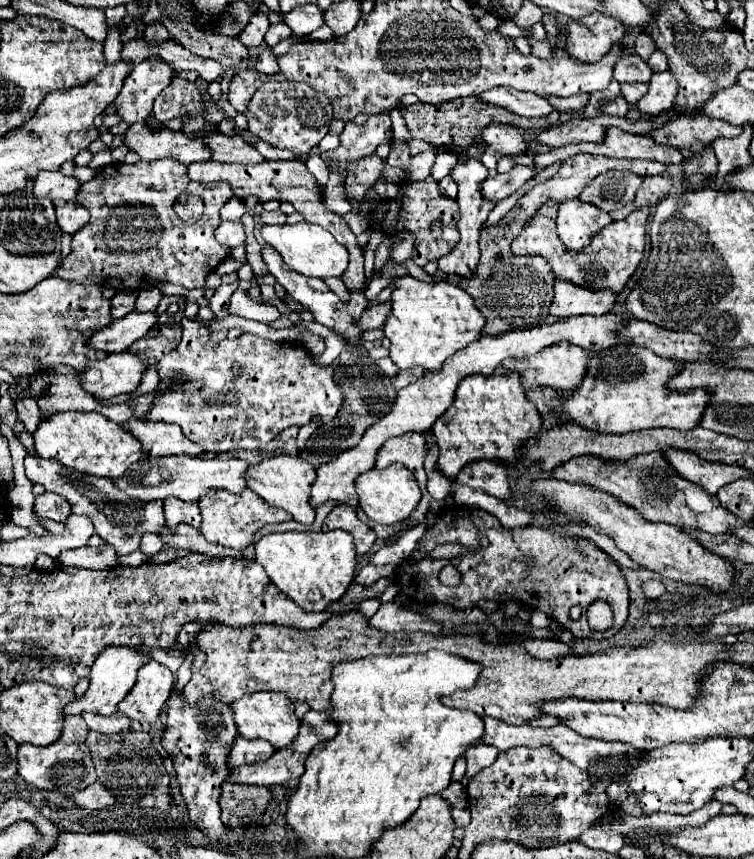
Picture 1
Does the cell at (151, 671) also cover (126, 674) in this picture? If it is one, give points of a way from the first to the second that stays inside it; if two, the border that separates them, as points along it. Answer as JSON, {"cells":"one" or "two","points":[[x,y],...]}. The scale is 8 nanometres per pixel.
{"cells":"two","points":[[118,711],[118,704],[128,695],[128,692],[136,683],[140,666],[151,658]]}

